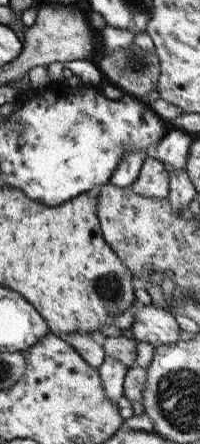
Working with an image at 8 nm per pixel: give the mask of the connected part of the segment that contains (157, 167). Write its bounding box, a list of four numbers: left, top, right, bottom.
[130,153,170,199]

